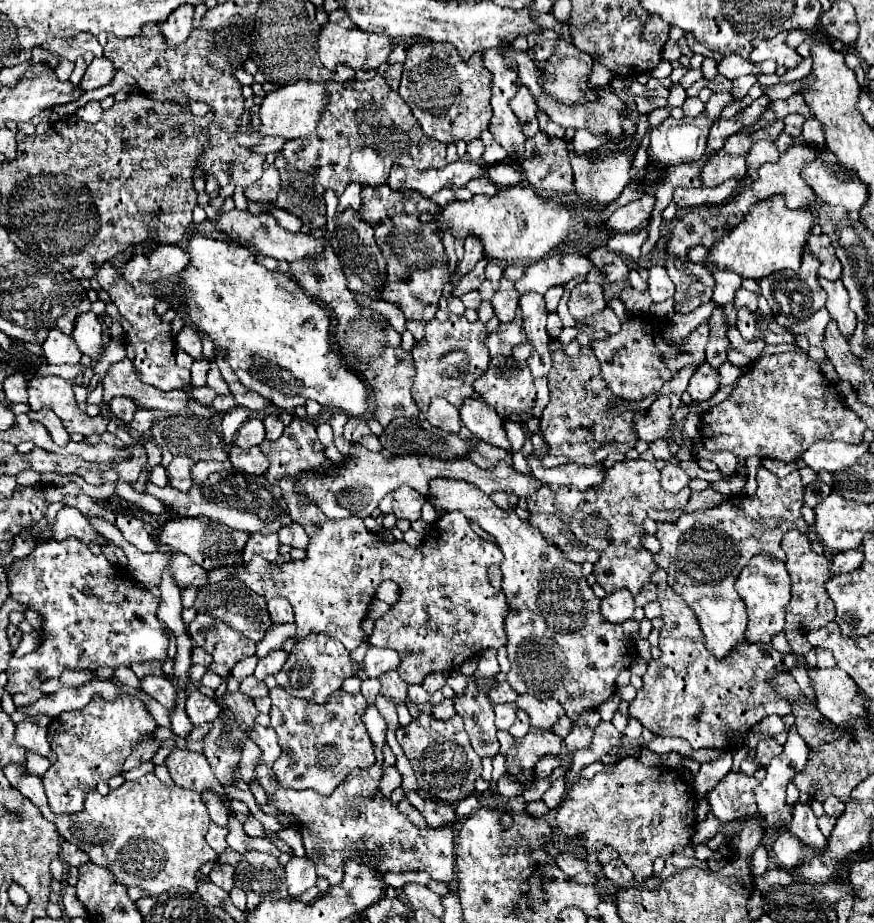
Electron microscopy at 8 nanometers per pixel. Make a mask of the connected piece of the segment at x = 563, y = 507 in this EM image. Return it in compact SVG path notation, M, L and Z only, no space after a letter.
M624 459L606 473L602 485L590 487L586 491L570 487L560 487L554 491L542 485L538 493L530 495L530 511L556 513L562 521L568 521L578 541L600 553L600 559L594 565L598 567L594 569L594 577L606 593L628 589L632 595L638 595L642 585L650 583L650 575L658 569L654 553L642 547L642 523L648 509L682 509L688 497L688 487L678 495L666 493L660 485L660 471L654 467L654 463L644 459Z

